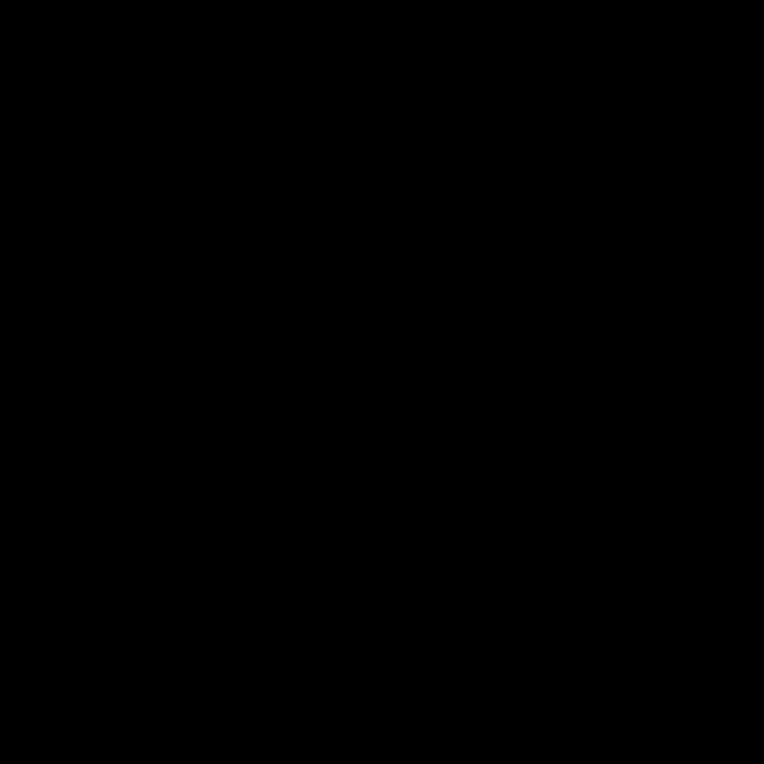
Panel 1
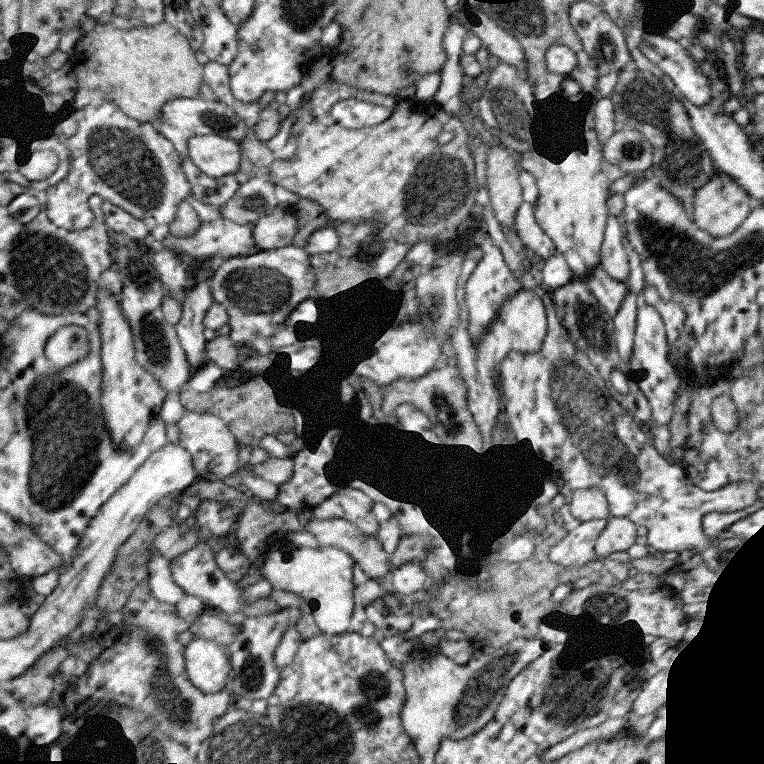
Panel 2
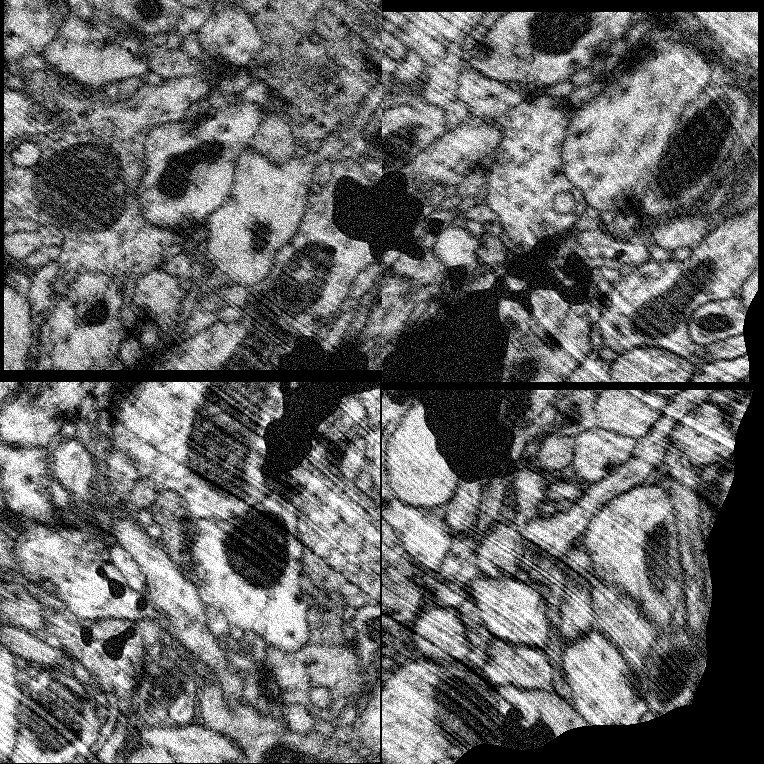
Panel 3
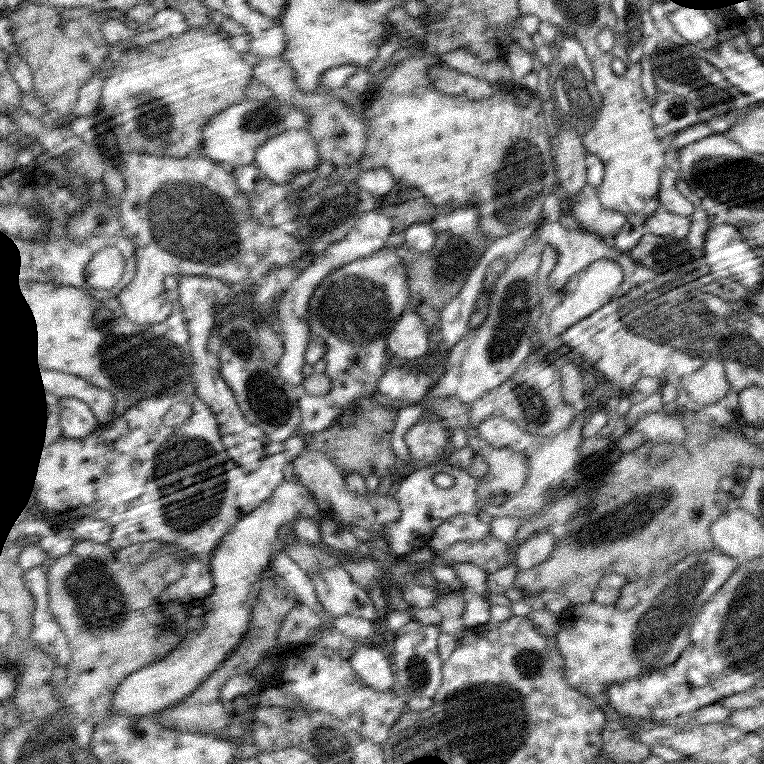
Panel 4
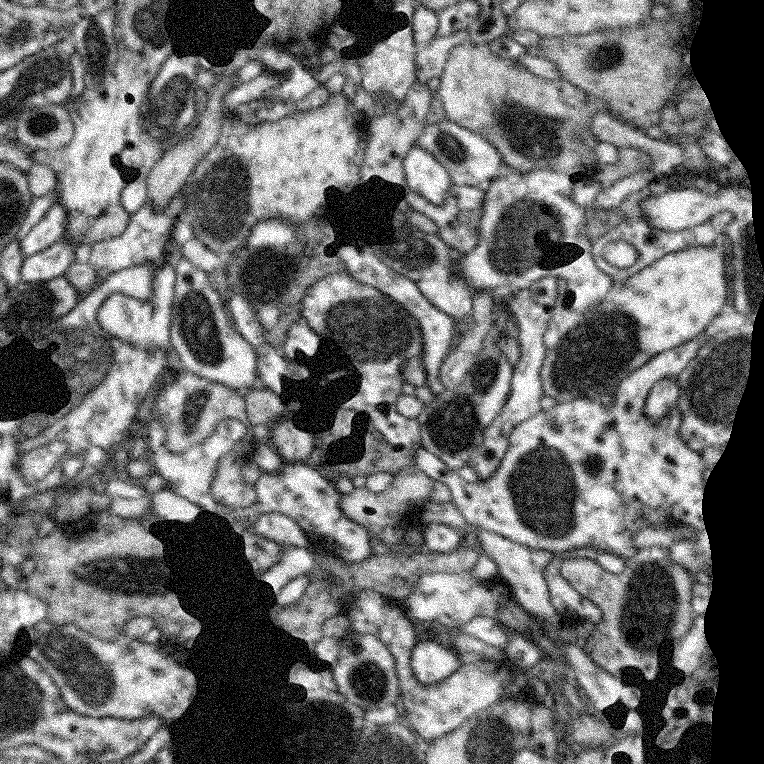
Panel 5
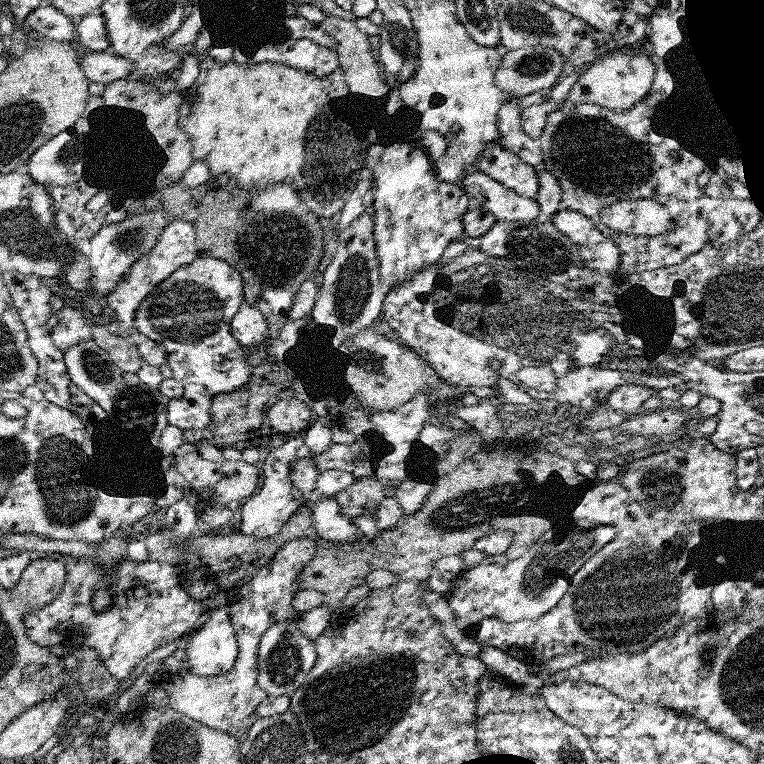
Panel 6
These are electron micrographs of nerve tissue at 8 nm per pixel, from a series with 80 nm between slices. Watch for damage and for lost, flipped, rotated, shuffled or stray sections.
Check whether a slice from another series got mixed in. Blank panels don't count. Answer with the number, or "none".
3

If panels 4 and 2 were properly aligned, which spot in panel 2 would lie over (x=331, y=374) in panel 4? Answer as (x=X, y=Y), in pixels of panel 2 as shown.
(x=230, y=343)

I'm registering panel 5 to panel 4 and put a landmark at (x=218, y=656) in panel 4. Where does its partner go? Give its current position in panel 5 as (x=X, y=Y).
(x=567, y=662)

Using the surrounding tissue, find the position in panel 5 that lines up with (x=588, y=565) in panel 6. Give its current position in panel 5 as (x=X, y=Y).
(x=32, y=665)

